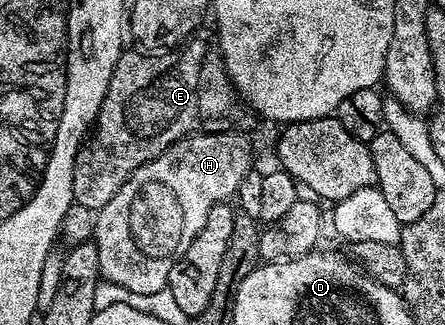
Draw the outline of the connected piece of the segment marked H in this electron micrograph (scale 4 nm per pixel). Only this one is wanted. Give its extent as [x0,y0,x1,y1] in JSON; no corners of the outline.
[92,130,251,296]

